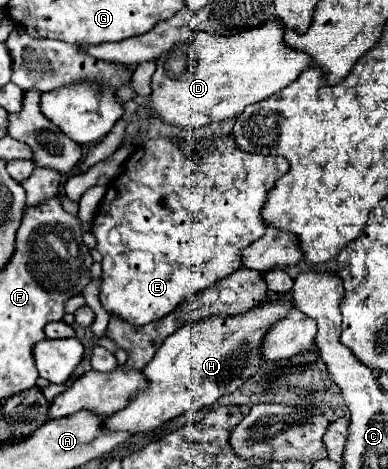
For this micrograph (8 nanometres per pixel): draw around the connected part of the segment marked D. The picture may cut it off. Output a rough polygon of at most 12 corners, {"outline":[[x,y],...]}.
{"outline":[[278,20],[198,32],[158,58],[150,110],[236,118],[308,68]]}

